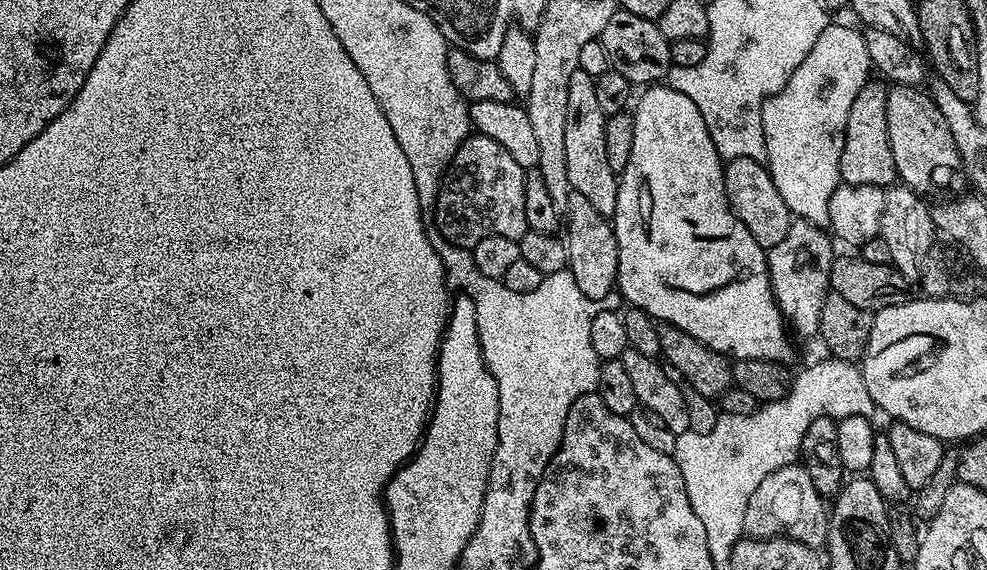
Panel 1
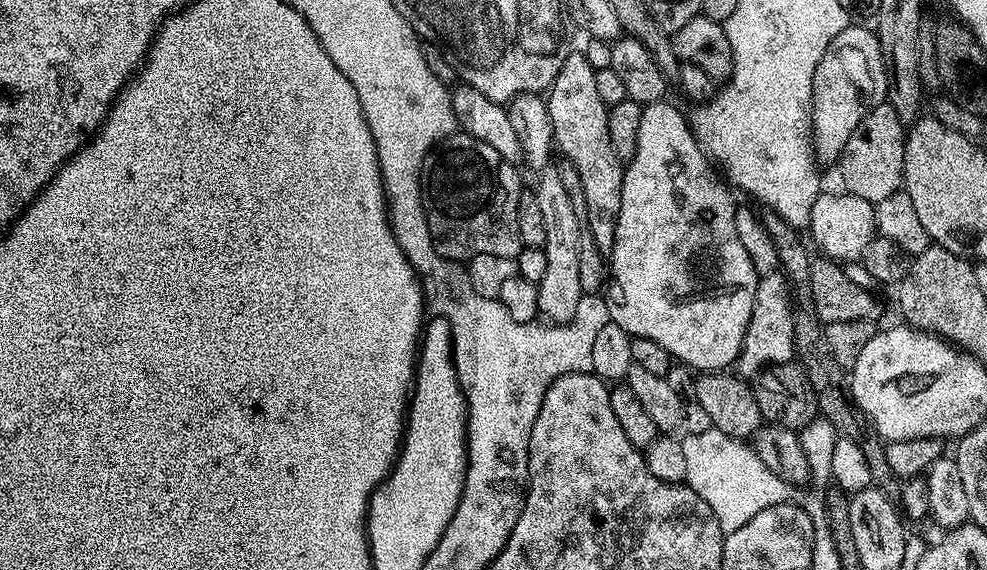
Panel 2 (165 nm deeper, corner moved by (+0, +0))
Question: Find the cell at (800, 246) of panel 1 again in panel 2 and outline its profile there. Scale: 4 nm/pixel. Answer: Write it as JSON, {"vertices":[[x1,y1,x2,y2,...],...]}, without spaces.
{"vertices":[[777,270,756,281,754,310,746,338,742,338,742,350,734,365,735,371,744,378,755,378,774,364,789,363,795,357,793,294,788,277]]}

